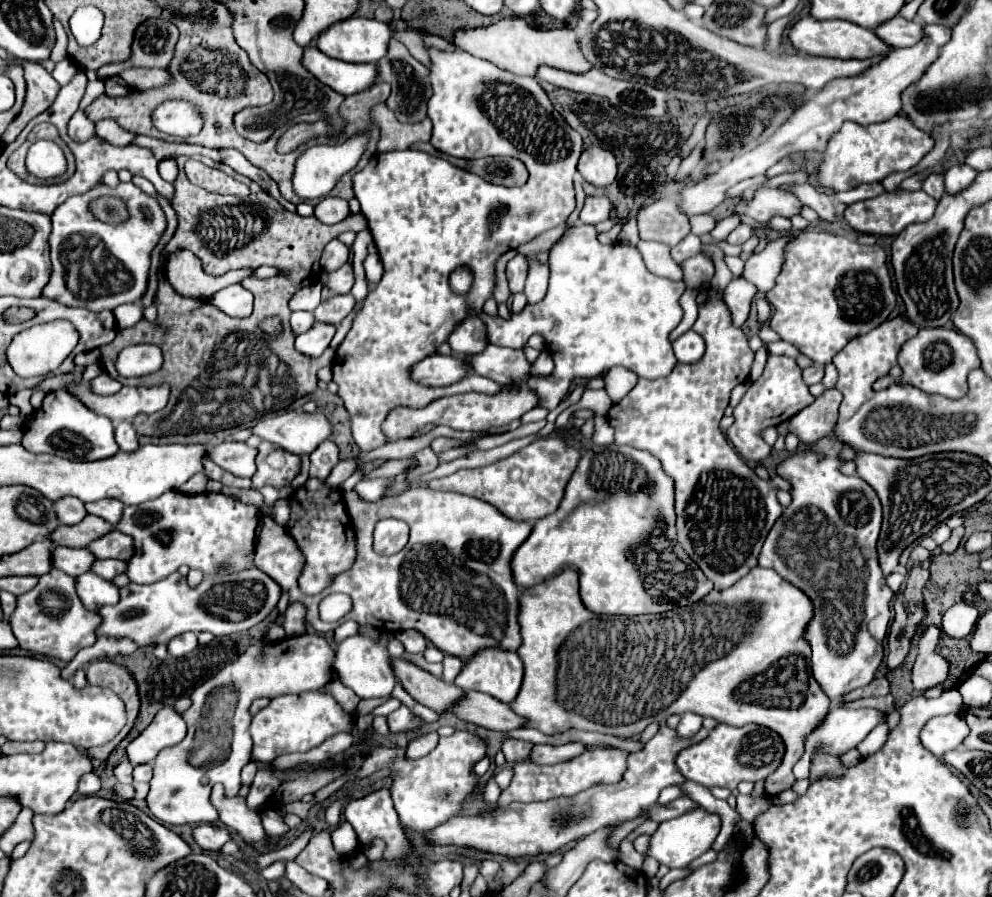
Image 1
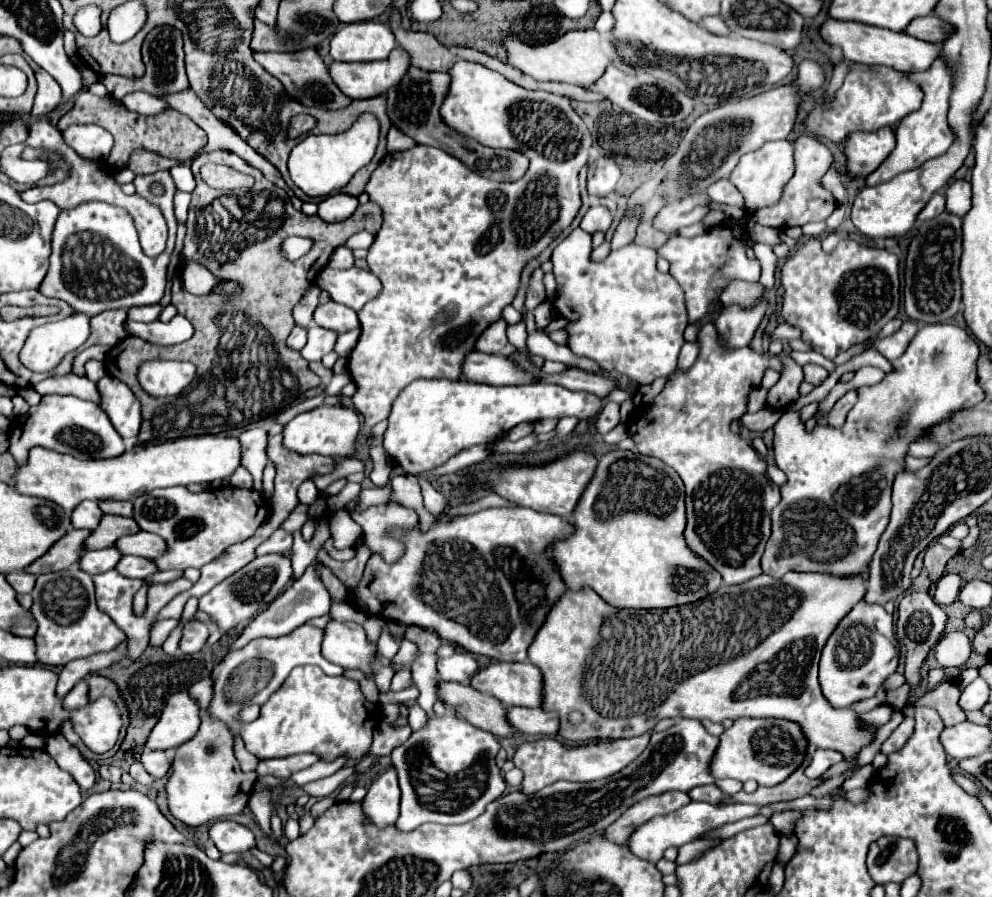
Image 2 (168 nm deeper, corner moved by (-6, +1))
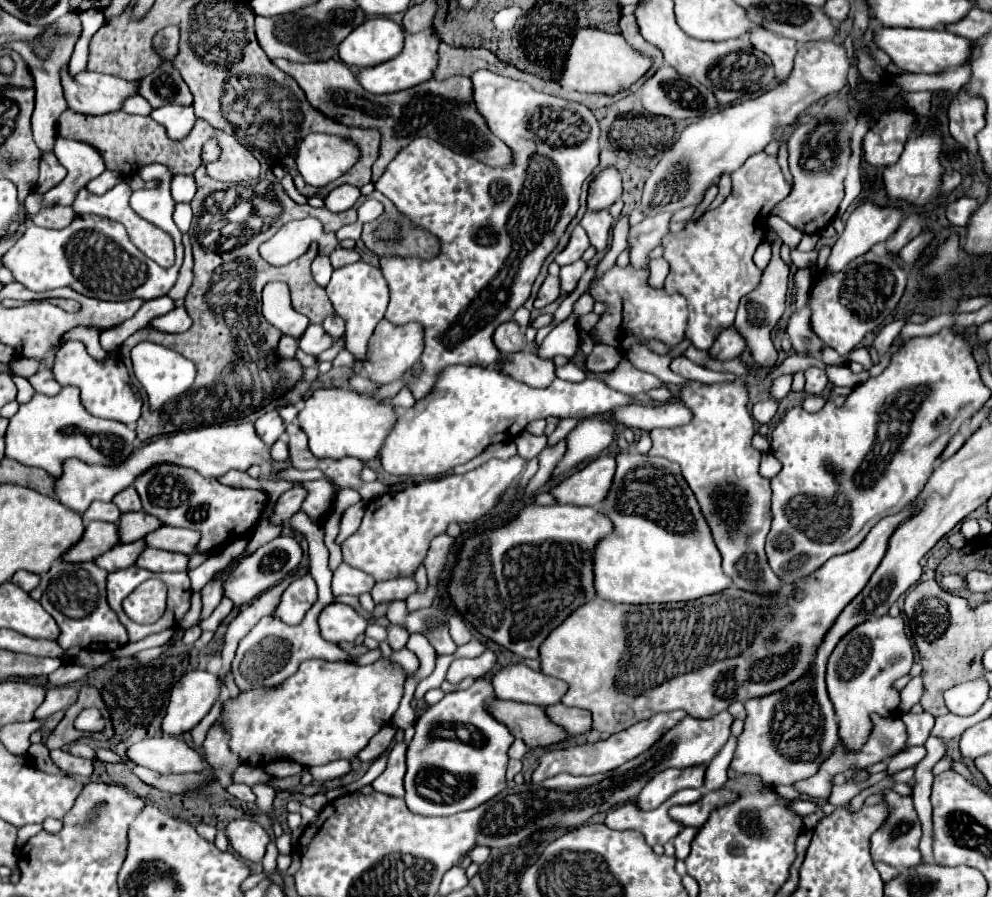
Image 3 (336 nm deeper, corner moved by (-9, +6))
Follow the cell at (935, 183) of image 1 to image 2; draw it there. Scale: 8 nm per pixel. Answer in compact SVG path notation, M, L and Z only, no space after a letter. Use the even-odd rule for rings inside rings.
M935 193L935 197L925 205L925 209L919 213L919 221L925 221L925 219L933 219L937 217L941 211L945 209L945 197L941 193Z

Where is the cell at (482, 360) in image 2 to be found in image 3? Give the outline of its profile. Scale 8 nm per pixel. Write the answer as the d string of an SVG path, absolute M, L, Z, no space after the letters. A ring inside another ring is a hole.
M528 350L518 352L518 354L508 354L500 362L500 370L510 372L510 376L534 388L548 388L556 378L554 362L538 358L536 354Z

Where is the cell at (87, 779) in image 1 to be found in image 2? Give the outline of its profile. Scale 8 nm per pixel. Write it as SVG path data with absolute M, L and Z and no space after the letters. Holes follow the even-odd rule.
M53 735L47 739L45 751L57 761L61 769L73 775L73 779L79 783L83 791L89 791L95 785L95 771L93 767L81 757L79 749L71 745L63 735Z

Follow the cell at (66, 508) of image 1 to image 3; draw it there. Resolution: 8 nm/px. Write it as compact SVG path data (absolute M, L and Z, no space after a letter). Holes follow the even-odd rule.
M94 502L86 510L84 518L86 520L102 520L102 522L118 522L120 514L122 512L118 510L118 506L114 502Z

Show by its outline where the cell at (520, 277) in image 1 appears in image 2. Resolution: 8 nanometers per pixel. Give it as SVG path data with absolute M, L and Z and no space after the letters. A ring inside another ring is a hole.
M537 267L537 269L533 269L533 273L529 277L529 287L527 287L527 297L525 297L525 309L533 311L541 301L545 301L543 271Z

